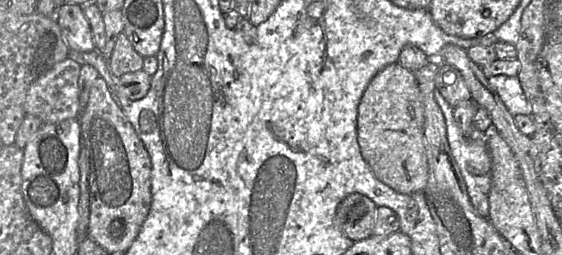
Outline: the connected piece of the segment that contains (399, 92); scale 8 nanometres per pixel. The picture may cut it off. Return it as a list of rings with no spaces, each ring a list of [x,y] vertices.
[[[399,62],[379,71],[366,87],[357,110],[357,141],[375,176],[402,194],[424,191],[428,179],[424,104],[414,73]]]

